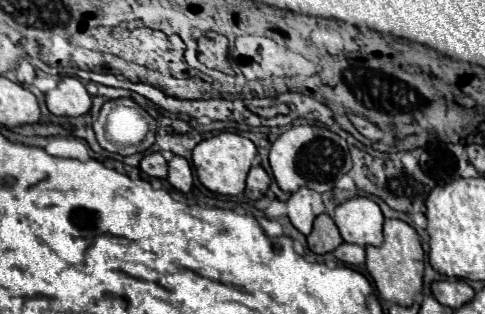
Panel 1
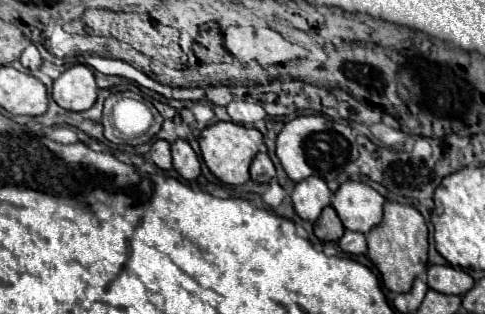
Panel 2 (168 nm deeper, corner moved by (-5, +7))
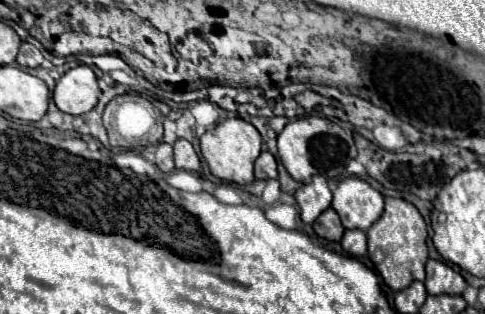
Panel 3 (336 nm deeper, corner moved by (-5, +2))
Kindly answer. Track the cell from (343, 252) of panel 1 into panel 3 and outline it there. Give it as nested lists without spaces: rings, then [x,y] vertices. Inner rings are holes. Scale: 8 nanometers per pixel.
[[[347,230],[343,234],[341,246],[351,256],[365,256],[367,254],[367,236],[363,230]]]

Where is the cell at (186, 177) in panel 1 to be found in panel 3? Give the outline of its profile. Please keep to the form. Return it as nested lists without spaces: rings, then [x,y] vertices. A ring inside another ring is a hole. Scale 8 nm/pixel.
[[[177,140],[173,144],[173,150],[175,150],[175,166],[179,170],[191,170],[191,172],[197,172],[199,170],[199,156],[193,150],[191,142]]]

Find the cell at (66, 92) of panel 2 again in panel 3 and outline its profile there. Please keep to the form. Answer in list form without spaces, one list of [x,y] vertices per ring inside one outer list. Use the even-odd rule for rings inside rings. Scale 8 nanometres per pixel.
[[[81,64],[71,68],[57,80],[53,100],[61,112],[81,116],[95,108],[99,94],[101,90],[97,86],[97,76],[89,66]]]

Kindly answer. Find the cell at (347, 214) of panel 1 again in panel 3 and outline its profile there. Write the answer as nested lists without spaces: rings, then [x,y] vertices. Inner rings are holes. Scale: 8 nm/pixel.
[[[349,176],[335,188],[331,206],[347,230],[367,230],[383,214],[383,196],[365,180]]]

